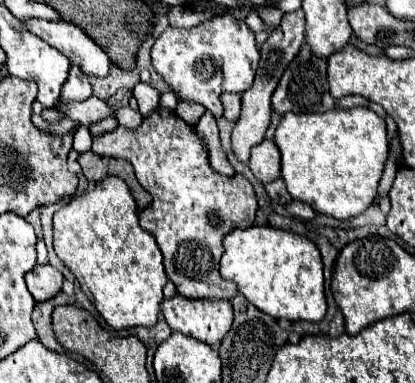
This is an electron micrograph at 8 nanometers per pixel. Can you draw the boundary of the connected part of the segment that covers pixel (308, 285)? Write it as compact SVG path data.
M253 225L249 229L231 231L225 241L225 253L221 257L221 275L233 283L237 283L239 291L247 297L263 313L275 319L289 321L321 321L327 311L325 289L323 289L323 261L315 243L303 235L275 229L269 225Z

